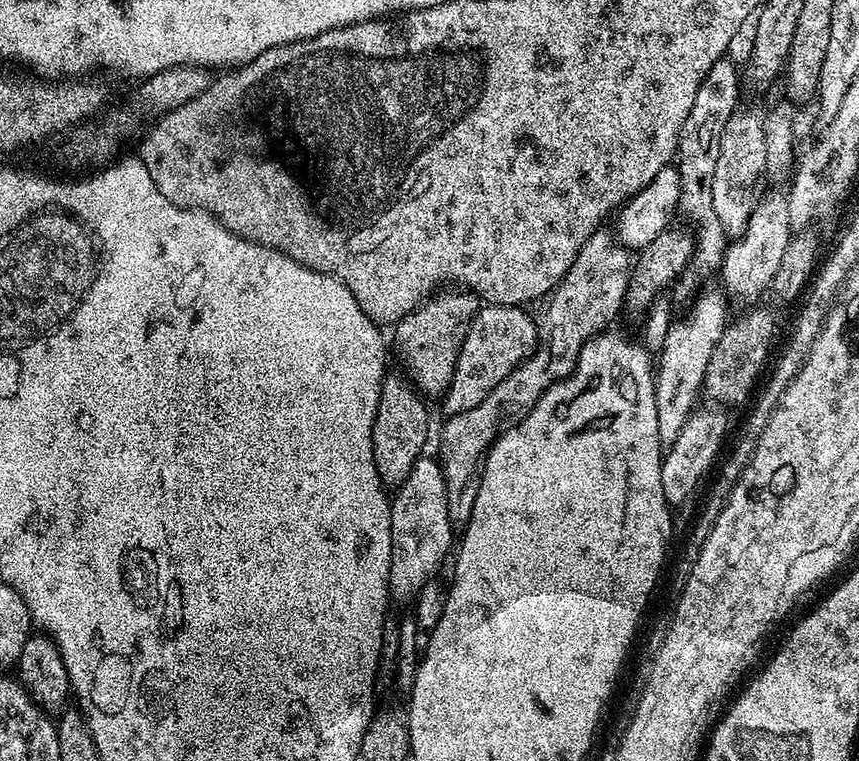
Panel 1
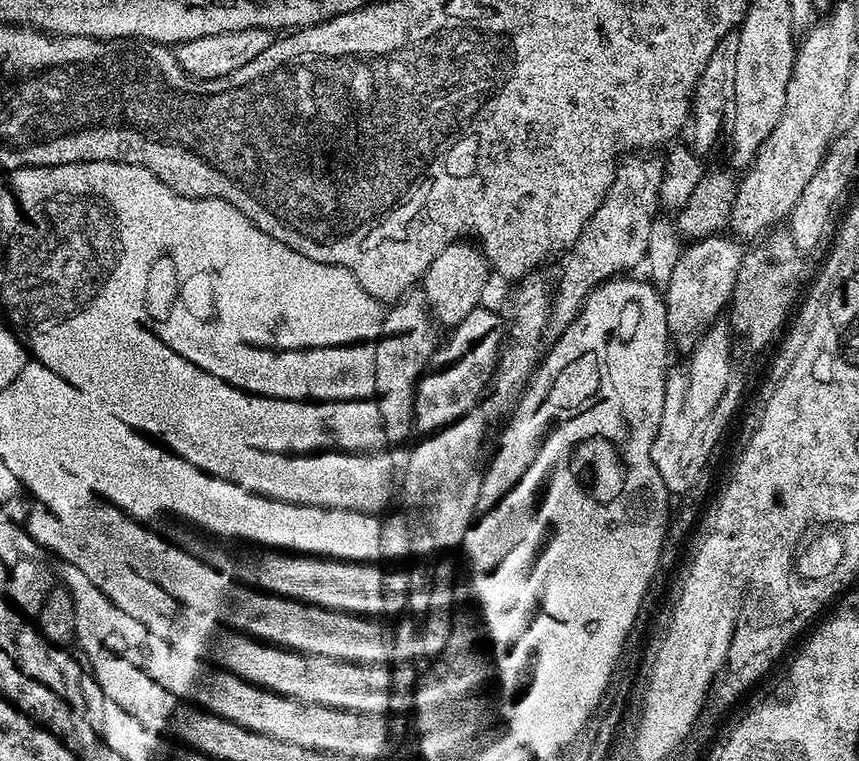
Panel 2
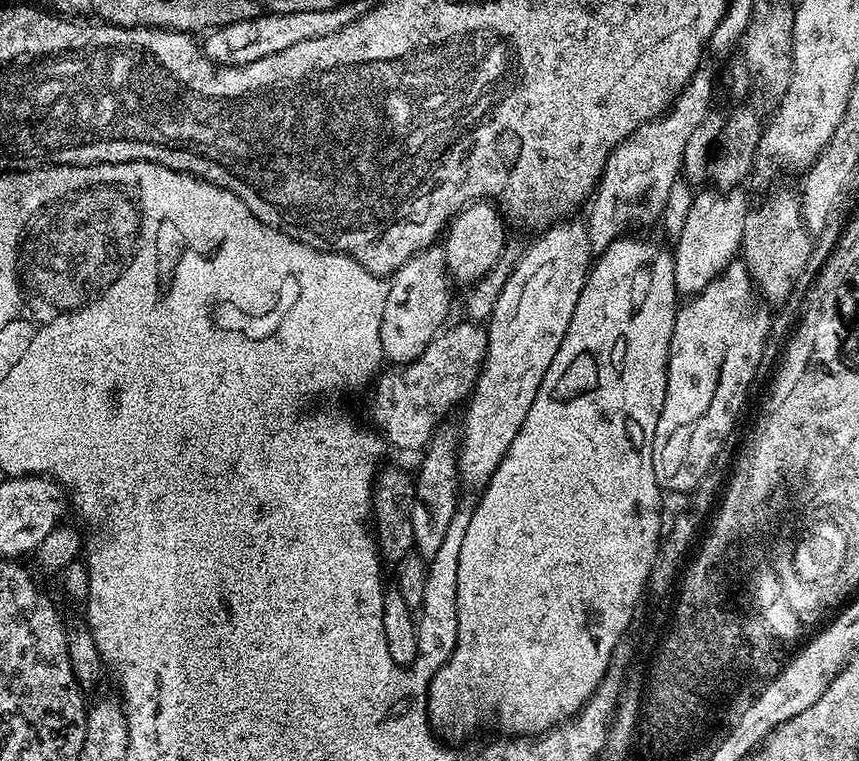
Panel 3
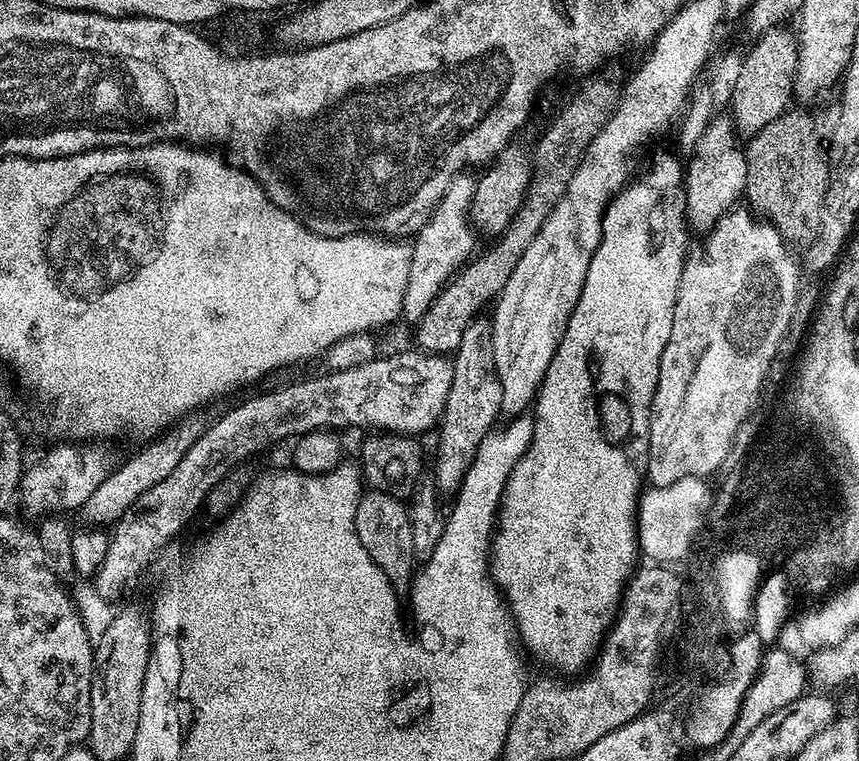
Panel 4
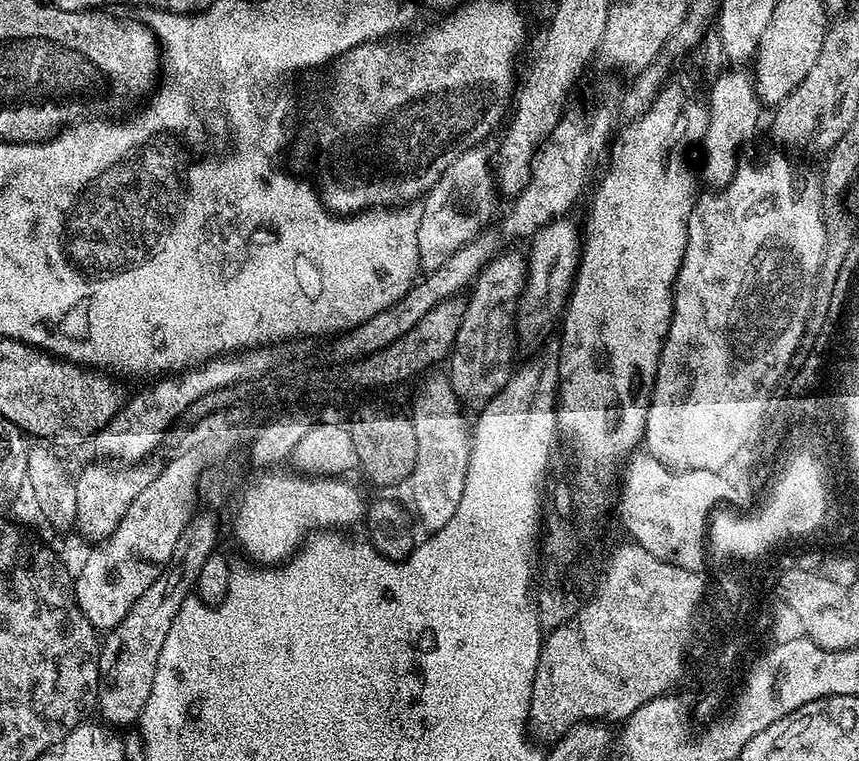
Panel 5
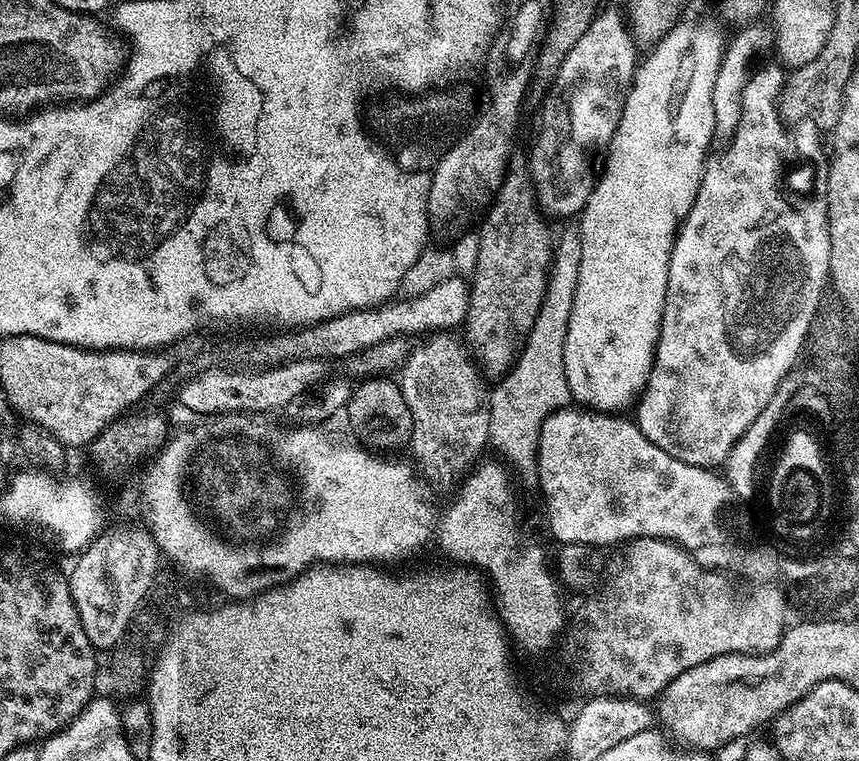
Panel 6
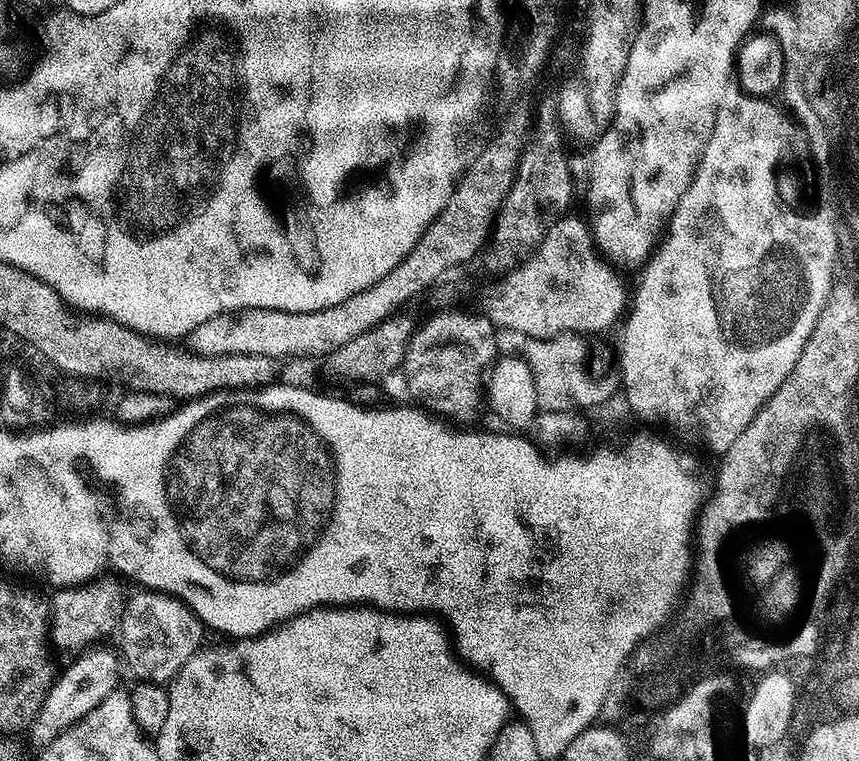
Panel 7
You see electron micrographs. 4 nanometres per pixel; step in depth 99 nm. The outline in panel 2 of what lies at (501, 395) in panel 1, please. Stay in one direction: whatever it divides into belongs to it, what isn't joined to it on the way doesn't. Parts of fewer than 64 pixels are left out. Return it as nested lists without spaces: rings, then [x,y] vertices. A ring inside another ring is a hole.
[[[628,154],[616,165],[614,182],[602,198],[598,210],[586,222],[578,242],[563,257],[559,280],[554,286],[552,312],[548,316],[548,332],[559,334],[573,324],[584,309],[588,295],[607,280],[623,277],[631,268],[639,269],[645,240],[648,240],[649,219],[656,216],[660,203],[660,187],[665,161],[656,154]]]

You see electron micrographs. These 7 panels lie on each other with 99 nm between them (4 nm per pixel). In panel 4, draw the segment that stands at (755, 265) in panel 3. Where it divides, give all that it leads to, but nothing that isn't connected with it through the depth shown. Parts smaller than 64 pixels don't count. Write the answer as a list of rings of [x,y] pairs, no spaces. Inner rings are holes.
[[[785,110],[747,141],[748,148],[743,149],[748,162],[744,196],[747,207],[757,217],[775,224],[785,240],[808,242],[820,227],[822,198],[830,179],[828,156],[824,153],[830,128],[808,112],[792,111]]]

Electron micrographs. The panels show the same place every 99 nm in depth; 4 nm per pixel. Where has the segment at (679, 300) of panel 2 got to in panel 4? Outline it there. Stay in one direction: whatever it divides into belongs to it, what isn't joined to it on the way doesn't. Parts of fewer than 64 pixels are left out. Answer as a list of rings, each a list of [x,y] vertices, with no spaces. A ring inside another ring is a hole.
[[[716,114],[708,121],[705,132],[698,138],[692,155],[687,157],[684,169],[684,193],[686,194],[686,210],[684,215],[691,227],[711,230],[718,218],[725,216],[729,208],[737,203],[736,199],[744,196],[748,162],[743,151],[732,139],[738,133],[728,114]]]

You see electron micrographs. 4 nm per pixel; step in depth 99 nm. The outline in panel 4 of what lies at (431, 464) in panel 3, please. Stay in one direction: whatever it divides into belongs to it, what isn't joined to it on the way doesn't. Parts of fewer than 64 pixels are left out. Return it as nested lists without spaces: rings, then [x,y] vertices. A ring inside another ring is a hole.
[[[475,318],[470,321],[451,357],[450,394],[446,394],[446,406],[443,414],[440,415],[438,425],[440,437],[436,440],[436,465],[432,468],[432,476],[436,479],[434,488],[437,493],[454,494],[460,489],[466,470],[476,457],[482,438],[486,438],[486,434],[492,431],[497,423],[496,416],[501,415],[502,388],[492,353],[492,322],[488,318],[482,319]]]

